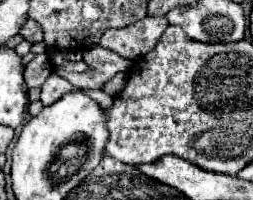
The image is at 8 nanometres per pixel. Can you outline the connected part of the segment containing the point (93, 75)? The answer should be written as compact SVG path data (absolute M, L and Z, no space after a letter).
M102 46L84 50L84 62L88 64L88 70L84 73L64 72L60 69L56 69L56 72L82 90L102 90L116 72L126 72L132 66L130 60L124 60Z

